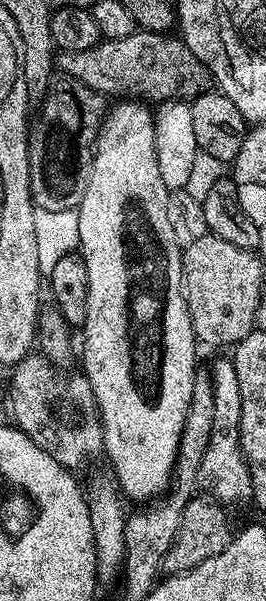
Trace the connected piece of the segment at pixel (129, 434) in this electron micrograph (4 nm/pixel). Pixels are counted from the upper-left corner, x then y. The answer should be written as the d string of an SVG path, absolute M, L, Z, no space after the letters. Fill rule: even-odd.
M123 99L120 100L120 105L112 104L108 108L104 119L103 126L99 128L99 137L95 140L95 147L91 154L91 170L87 172L87 186L85 187L85 195L79 204L79 248L78 252L82 253L85 259L85 267L89 271L89 311L85 311L85 323L81 326L81 333L83 333L83 365L81 371L89 379L89 383L93 387L93 395L97 399L97 407L99 408L99 418L103 421L103 450L105 457L111 460L111 465L115 468L113 472L114 480L117 482L117 488L124 498L139 501L135 503L150 503L156 497L163 496L167 492L171 479L175 471L175 460L177 459L177 447L181 443L181 431L185 427L185 415L189 411L189 399L193 395L193 379L195 378L195 371L197 362L195 362L195 345L197 346L197 338L191 320L189 319L189 311L187 310L187 295L183 292L183 249L177 243L177 235L173 235L173 226L169 224L169 199L167 198L168 190L165 187L164 173L161 167L157 167L157 143L155 142L155 114L150 104L144 103L139 99Z

